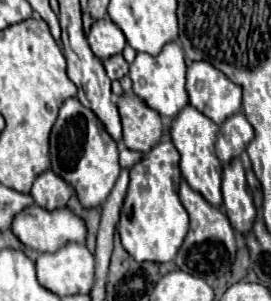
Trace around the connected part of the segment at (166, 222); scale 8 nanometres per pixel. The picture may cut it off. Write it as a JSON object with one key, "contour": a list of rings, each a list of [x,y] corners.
{"contour":[[[170,139],[160,141],[144,161],[130,169],[130,185],[128,195],[124,199],[118,235],[122,239],[124,249],[136,261],[152,261],[152,263],[168,263],[176,257],[186,233],[188,233],[188,213],[178,199],[180,185],[180,169],[178,169],[178,149]]]}

